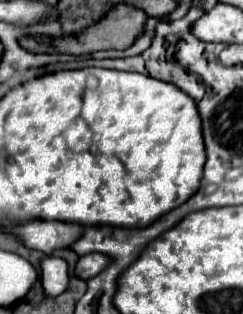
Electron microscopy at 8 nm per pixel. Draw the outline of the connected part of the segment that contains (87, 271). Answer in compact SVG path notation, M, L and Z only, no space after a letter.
M85 254L75 264L75 276L89 280L89 278L97 276L107 266L107 262L109 262L109 258L103 254Z

